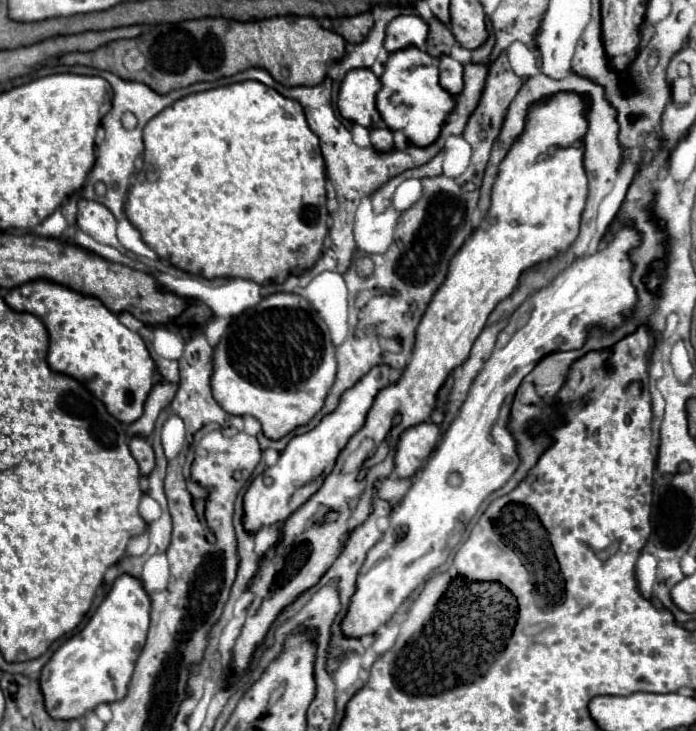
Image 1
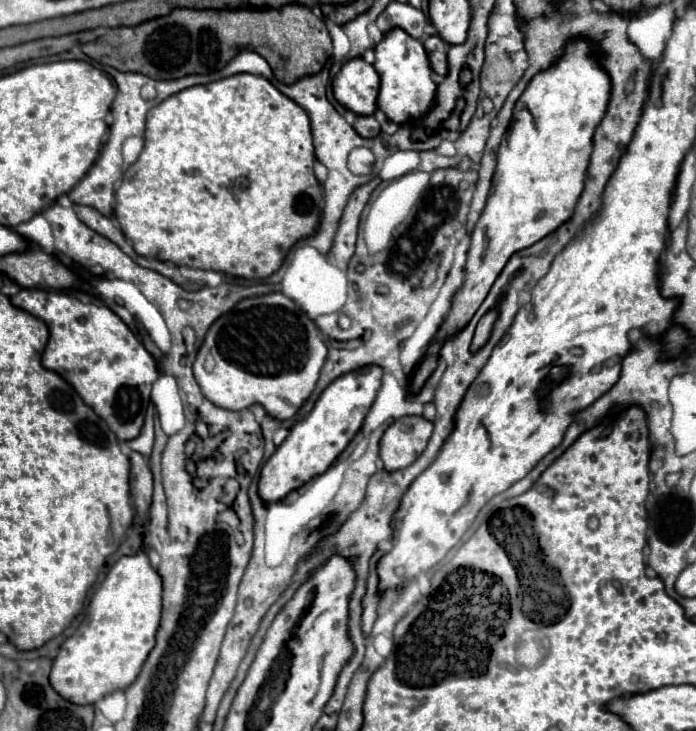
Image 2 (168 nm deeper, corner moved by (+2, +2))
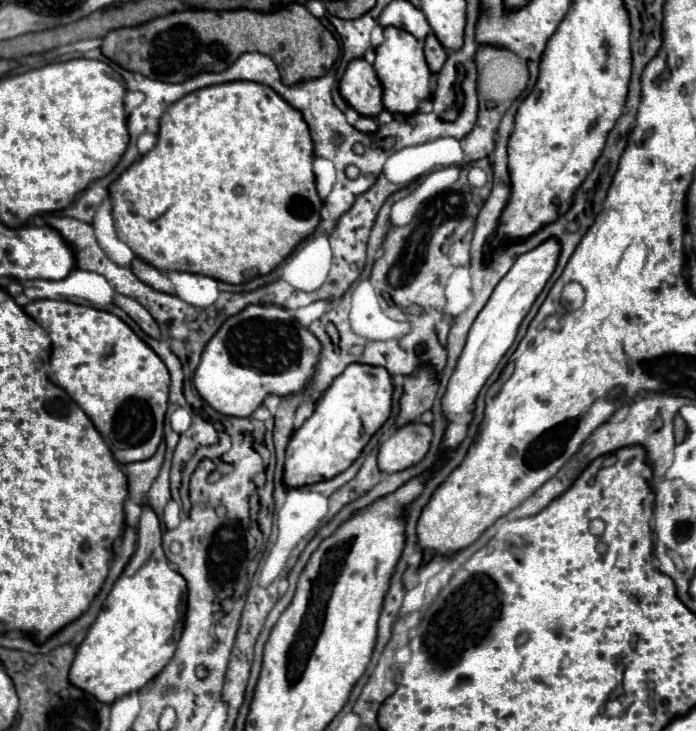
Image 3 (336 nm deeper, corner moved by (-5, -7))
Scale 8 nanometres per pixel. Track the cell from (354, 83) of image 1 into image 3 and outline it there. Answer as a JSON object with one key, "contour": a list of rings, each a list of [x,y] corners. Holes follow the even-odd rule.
{"contour":[[[364,59],[352,61],[340,79],[340,95],[364,117],[376,117],[384,109],[382,93],[374,67]]]}

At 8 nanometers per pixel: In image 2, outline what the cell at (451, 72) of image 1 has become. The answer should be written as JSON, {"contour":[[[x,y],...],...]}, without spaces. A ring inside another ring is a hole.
{"contour":[[[427,36],[423,40],[423,46],[425,46],[431,68],[437,74],[445,76],[447,74],[447,44],[439,36]]]}

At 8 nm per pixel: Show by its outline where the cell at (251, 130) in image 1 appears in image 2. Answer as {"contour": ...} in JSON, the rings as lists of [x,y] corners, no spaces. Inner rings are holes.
{"contour":[[[237,74],[185,88],[147,116],[145,146],[115,192],[115,218],[141,256],[177,266],[215,270],[247,280],[263,280],[279,270],[291,246],[317,230],[323,208],[321,186],[313,174],[309,116],[267,78]]]}

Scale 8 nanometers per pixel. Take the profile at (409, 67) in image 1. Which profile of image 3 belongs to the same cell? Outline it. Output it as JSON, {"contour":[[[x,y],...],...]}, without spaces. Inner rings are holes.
{"contour":[[[386,27],[384,37],[386,41],[376,49],[376,61],[374,61],[374,69],[384,89],[384,97],[382,97],[384,109],[390,111],[392,115],[394,113],[400,113],[404,117],[414,115],[418,111],[418,105],[430,99],[432,95],[432,89],[430,89],[432,73],[424,59],[424,45],[408,31],[398,27]]]}

